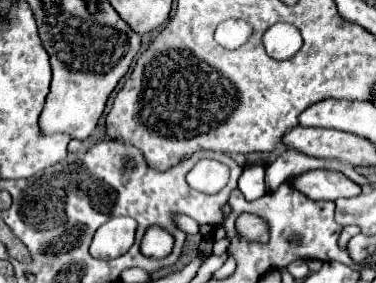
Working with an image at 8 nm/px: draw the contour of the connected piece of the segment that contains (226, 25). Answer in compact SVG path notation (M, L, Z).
M230 19L218 25L216 29L216 41L226 47L226 49L236 49L240 45L244 45L250 37L250 25L238 19Z

